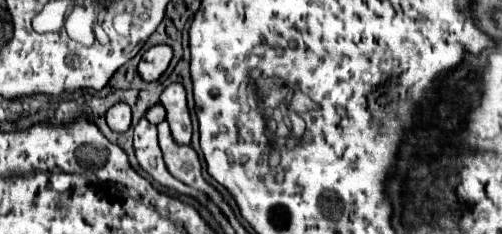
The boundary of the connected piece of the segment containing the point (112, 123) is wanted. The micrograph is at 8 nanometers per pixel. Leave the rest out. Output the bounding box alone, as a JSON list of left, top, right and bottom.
[107,102,131,132]

